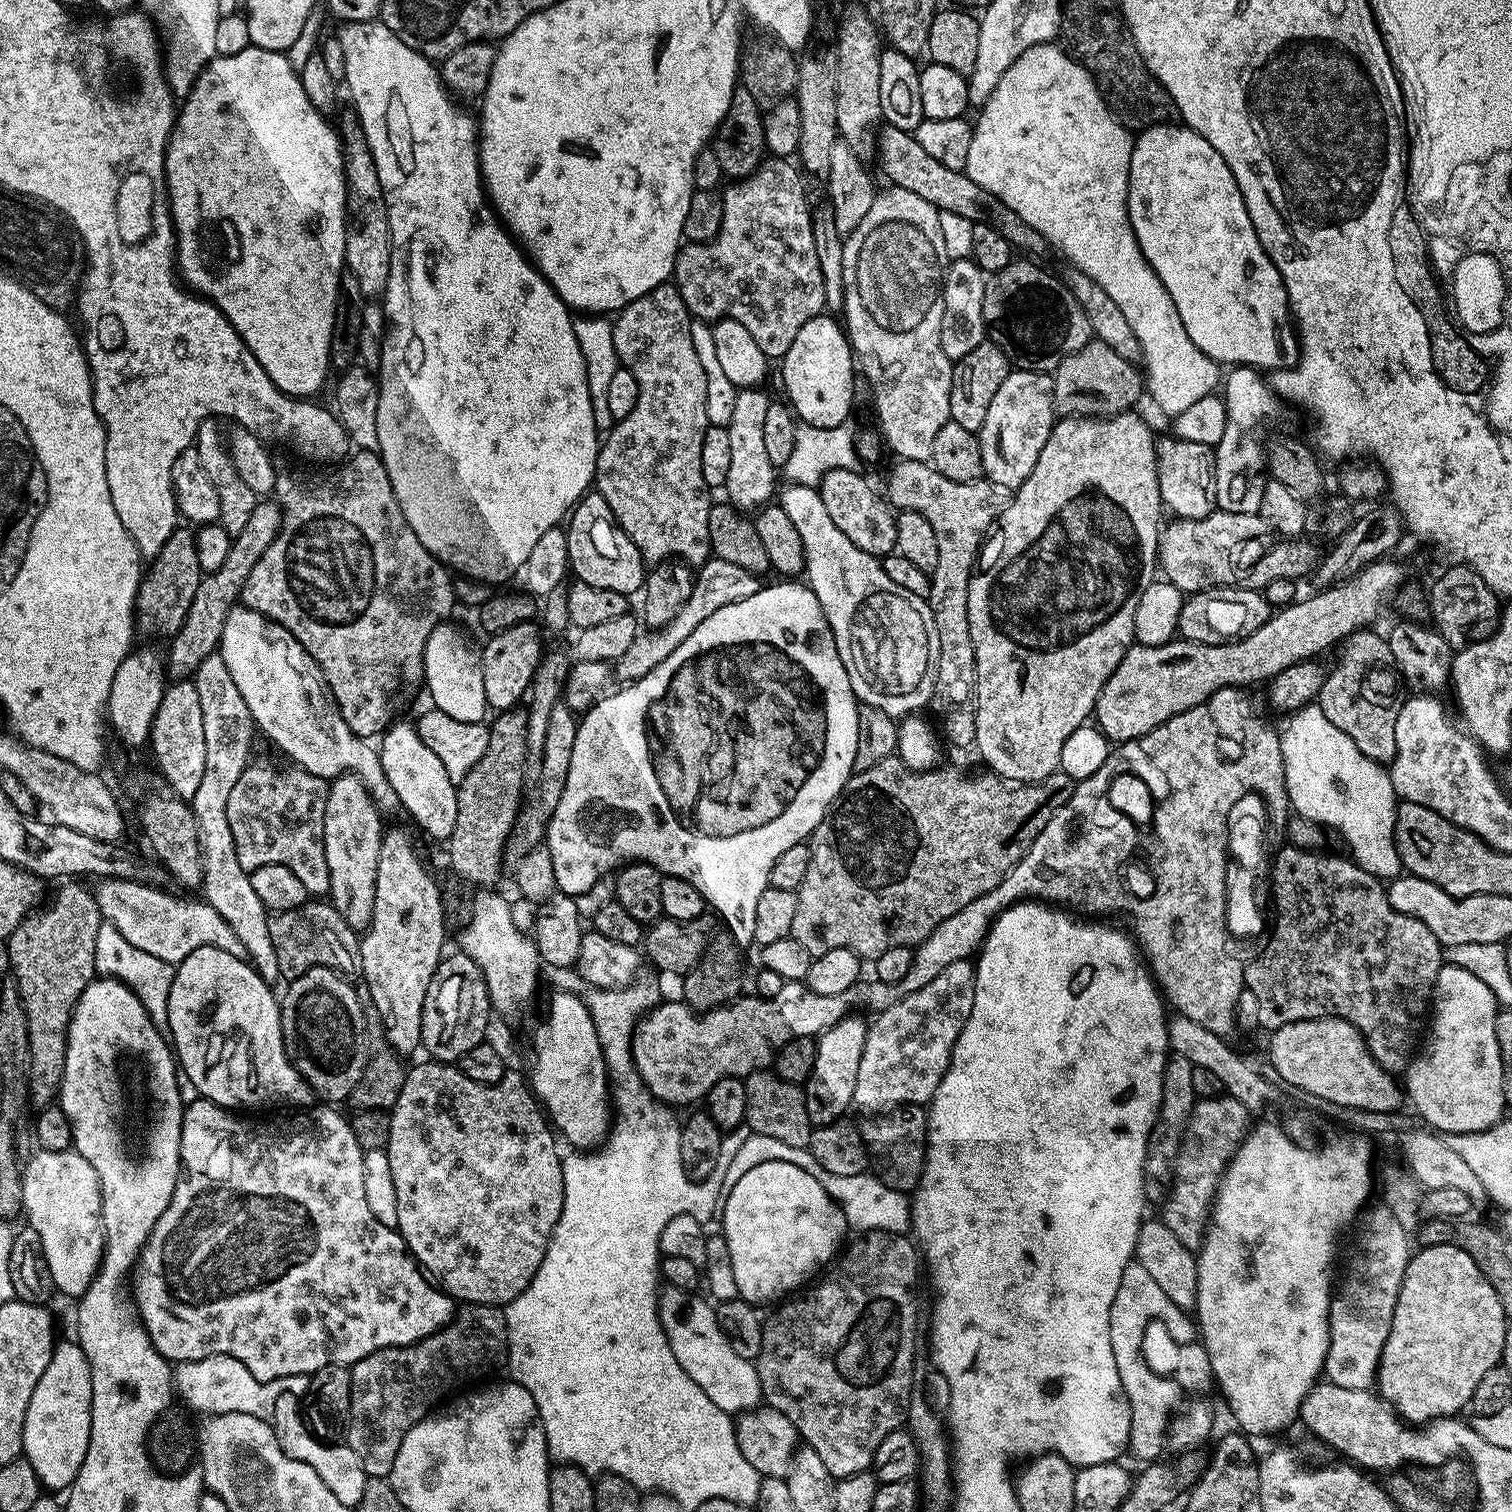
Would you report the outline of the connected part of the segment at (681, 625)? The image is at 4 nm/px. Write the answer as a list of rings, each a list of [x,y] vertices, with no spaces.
[[[710,558],[699,565],[690,598],[686,598],[686,606],[682,606],[682,610],[674,614],[674,618],[665,628],[641,631],[634,638],[630,650],[626,650],[626,654],[622,654],[622,658],[615,661],[615,679],[620,679],[620,682],[641,680],[646,674],[650,674],[650,670],[654,670],[654,666],[658,666],[658,662],[666,662],[666,658],[670,658],[670,654],[674,654],[674,650],[678,650],[678,646],[682,646],[682,642],[686,642],[686,638],[690,638],[690,634],[694,634],[694,630],[698,630],[698,626],[702,626],[702,622],[710,618],[710,614],[714,614],[714,610],[722,610],[722,606],[742,602],[742,598],[750,598],[750,594],[754,594],[761,587],[762,580],[757,573],[742,570],[742,566],[734,566],[731,562]]]

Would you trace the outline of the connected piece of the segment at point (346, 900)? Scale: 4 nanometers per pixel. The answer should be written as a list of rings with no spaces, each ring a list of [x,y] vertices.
[[[345,774],[329,783],[324,815],[324,849],[326,866],[330,866],[330,903],[339,910],[340,917],[357,930],[367,928],[374,914],[378,854],[386,831],[380,820],[382,814],[359,776]]]

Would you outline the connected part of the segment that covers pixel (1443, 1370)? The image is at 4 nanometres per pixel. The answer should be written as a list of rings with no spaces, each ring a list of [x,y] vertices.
[[[1453,1242],[1413,1251],[1402,1278],[1398,1306],[1394,1306],[1390,1334],[1386,1338],[1386,1346],[1382,1346],[1382,1358],[1374,1381],[1375,1391],[1401,1420],[1412,1426],[1455,1417],[1471,1405],[1478,1381],[1501,1363],[1509,1326],[1509,1317],[1504,1315],[1502,1302],[1498,1302],[1498,1294],[1494,1294],[1494,1286],[1482,1278],[1482,1270],[1474,1266],[1474,1258],[1470,1258],[1466,1250]]]

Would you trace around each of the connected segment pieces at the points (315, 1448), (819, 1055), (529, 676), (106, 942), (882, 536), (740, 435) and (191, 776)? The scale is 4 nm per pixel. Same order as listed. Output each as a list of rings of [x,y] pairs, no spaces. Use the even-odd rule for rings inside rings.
[[[283,1393],[274,1406],[271,1423],[275,1427],[276,1437],[282,1450],[290,1458],[294,1458],[298,1462],[306,1462],[306,1466],[310,1466],[316,1471],[318,1478],[322,1478],[322,1482],[326,1482],[326,1486],[330,1486],[330,1494],[334,1494],[334,1498],[338,1498],[338,1502],[342,1502],[342,1506],[346,1506],[349,1510],[356,1509],[362,1502],[364,1487],[370,1479],[364,1473],[360,1453],[356,1451],[355,1447],[348,1445],[347,1448],[344,1444],[323,1444],[318,1437],[312,1436],[311,1430],[304,1425],[304,1420],[300,1417],[299,1402],[301,1401],[295,1393]]]
[[[859,1015],[844,1016],[834,1026],[821,1032],[815,1041],[816,1057],[808,1078],[802,1085],[806,1114],[814,1126],[841,1119],[847,1113],[844,1111],[853,1107],[854,1082],[858,1082],[858,1062],[862,1062],[862,1050],[868,1033],[868,1024],[856,1016]]]
[[[529,622],[510,626],[510,630],[502,630],[489,635],[487,639],[488,645],[482,648],[480,658],[482,687],[486,690],[486,702],[489,709],[502,713],[508,709],[515,709],[525,699],[526,693],[532,685],[535,670],[541,661],[542,637],[539,627],[535,623]]]
[[[104,922],[98,930],[98,938],[94,938],[94,966],[101,977],[122,980],[140,999],[142,1006],[146,1006],[156,1027],[167,1029],[170,986],[176,973],[173,965],[162,962],[162,958],[154,958],[154,954],[146,954],[146,950],[138,950],[138,946],[130,946],[112,924]]]
[[[850,468],[830,470],[821,478],[818,491],[822,502],[826,505],[826,511],[834,521],[834,526],[838,526],[838,530],[842,530],[842,534],[846,534],[846,538],[850,538],[850,542],[854,542],[854,546],[858,546],[858,550],[866,550],[866,554],[883,558],[896,547],[896,518],[887,499],[881,493],[879,496],[872,489],[871,482],[866,477],[859,476],[858,473],[859,471]]]
[[[759,387],[741,388],[736,393],[734,418],[726,425],[730,434],[730,470],[728,471],[723,491],[728,492],[727,503],[741,510],[759,510],[773,499],[777,491],[776,476],[778,470],[766,455],[764,444],[764,419],[770,403],[770,397],[760,392]]]
[[[191,679],[169,683],[158,706],[158,714],[152,723],[150,749],[155,767],[171,788],[182,799],[191,802],[206,763],[206,730],[202,730],[202,702],[198,702],[198,690]]]

